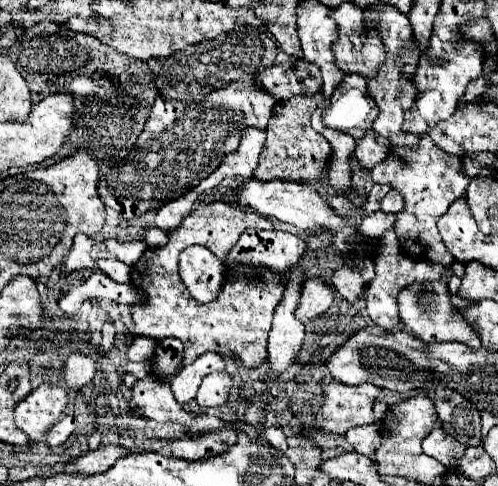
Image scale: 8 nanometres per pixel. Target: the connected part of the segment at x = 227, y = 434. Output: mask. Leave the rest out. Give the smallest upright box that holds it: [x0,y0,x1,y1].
[170,429,236,461]

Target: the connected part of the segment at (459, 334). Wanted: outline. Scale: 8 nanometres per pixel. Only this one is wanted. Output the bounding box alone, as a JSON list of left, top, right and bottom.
[398,281,480,349]

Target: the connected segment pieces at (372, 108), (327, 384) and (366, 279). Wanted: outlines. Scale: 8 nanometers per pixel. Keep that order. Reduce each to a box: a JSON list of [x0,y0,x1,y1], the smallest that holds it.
[[324,75,378,141],[312,377,380,435],[330,259,374,303]]

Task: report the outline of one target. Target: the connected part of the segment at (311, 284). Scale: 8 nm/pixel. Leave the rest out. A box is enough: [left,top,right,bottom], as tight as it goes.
[296,277,334,323]

